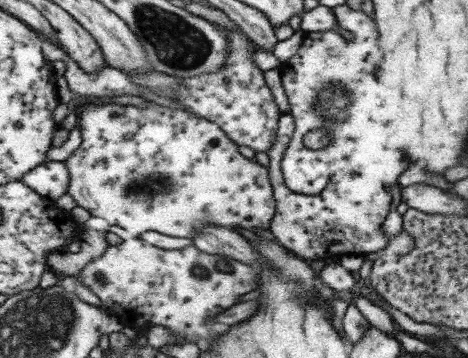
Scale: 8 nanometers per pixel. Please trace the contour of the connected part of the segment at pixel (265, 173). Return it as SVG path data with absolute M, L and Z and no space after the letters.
M152 101L148 108L136 107L135 105L120 105L109 103L85 104L82 107L82 114L79 122L84 133L83 145L78 149L77 153L73 154L66 164L69 166L71 172L71 187L69 187L69 194L75 197L79 202L79 206L88 210L92 216L107 220L111 226L116 225L128 230L135 236L143 235L147 231L159 231L171 237L189 237L194 239L197 233L201 233L203 225L221 225L221 227L229 227L229 229L237 230L255 230L257 228L271 230L273 221L277 217L278 203L276 199L276 190L272 184L272 172L270 168L261 165L257 161L247 159L241 151L239 151L239 144L228 132L220 126L220 124L208 119L203 119L193 112L185 109L171 109L158 105Z

